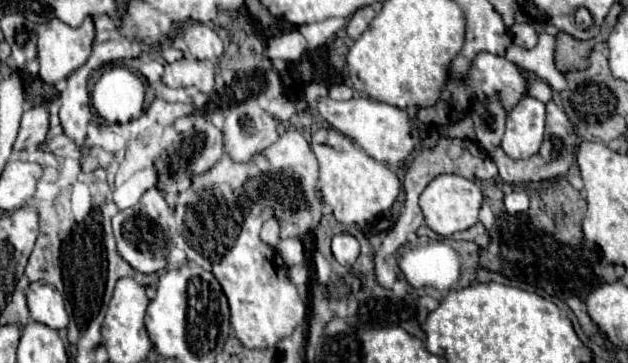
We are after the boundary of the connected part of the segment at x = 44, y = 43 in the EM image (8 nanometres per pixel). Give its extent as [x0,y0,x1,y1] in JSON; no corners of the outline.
[37,18,95,84]

